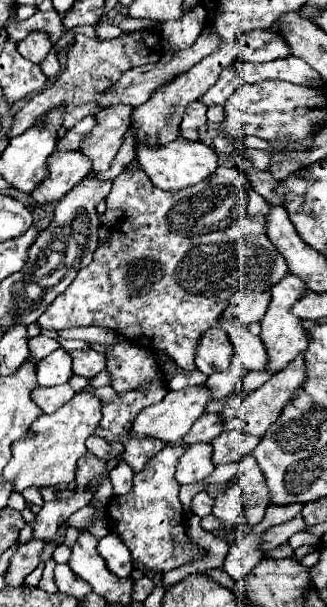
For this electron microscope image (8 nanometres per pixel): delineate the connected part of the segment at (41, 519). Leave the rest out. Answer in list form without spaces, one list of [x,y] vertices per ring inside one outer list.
[[[90,490],[80,494],[76,492],[72,498],[68,500],[54,500],[54,502],[46,502],[42,506],[42,510],[36,514],[34,520],[34,538],[42,538],[42,540],[54,540],[56,536],[56,528],[62,520],[70,518],[76,510],[80,510],[82,506],[86,506],[90,502]]]

